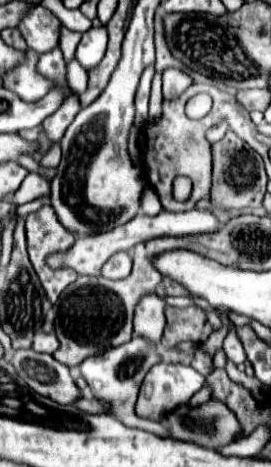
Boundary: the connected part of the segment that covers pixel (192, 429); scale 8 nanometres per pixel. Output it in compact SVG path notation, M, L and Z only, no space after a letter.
M209 399L197 407L191 407L189 403L179 405L173 411L165 413L159 421L169 431L169 437L179 439L179 441L191 441L191 443L197 443L201 447L215 449L215 451L243 437L243 427L237 415L223 401L217 401L217 399Z

